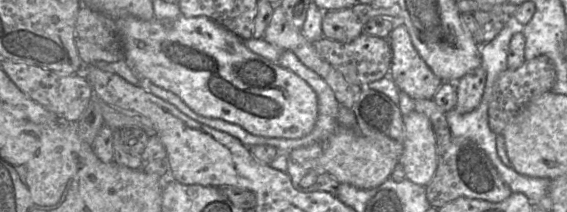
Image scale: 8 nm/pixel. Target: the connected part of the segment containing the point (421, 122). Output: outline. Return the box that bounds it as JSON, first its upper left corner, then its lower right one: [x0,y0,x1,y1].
[399,113,437,186]

